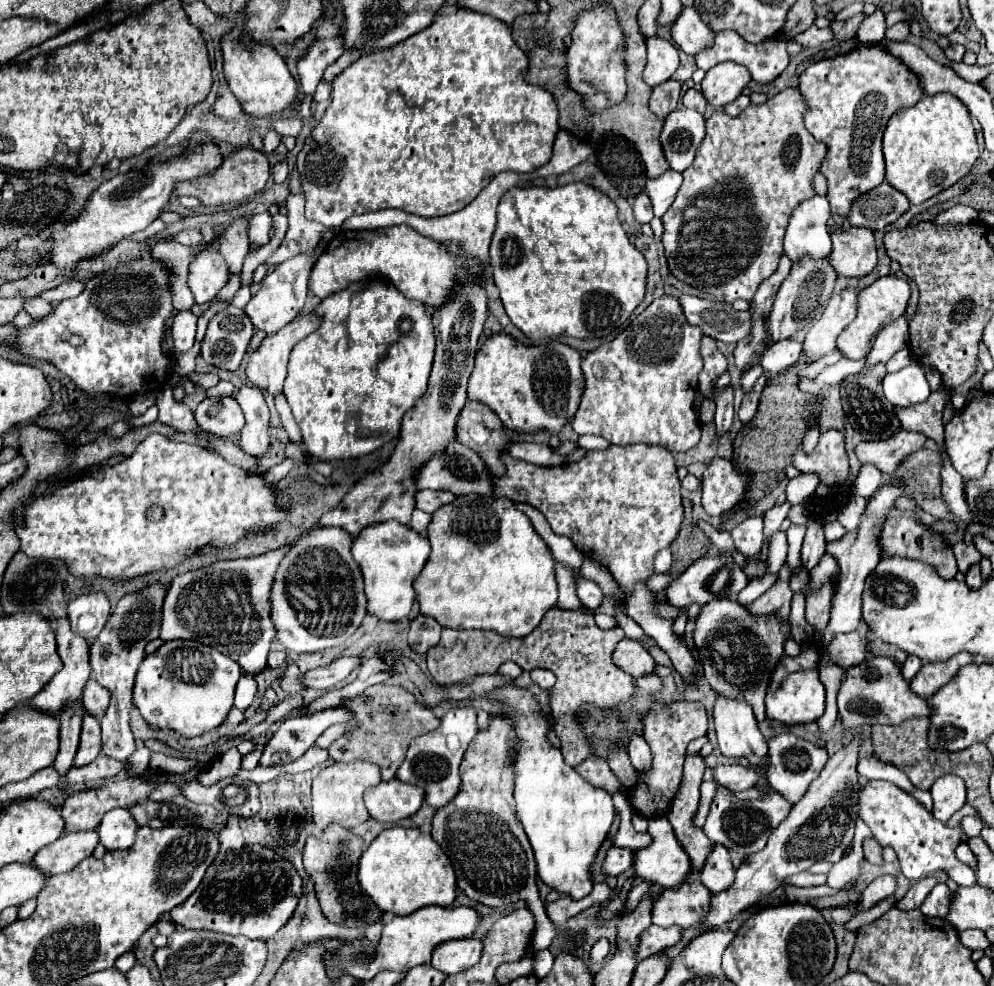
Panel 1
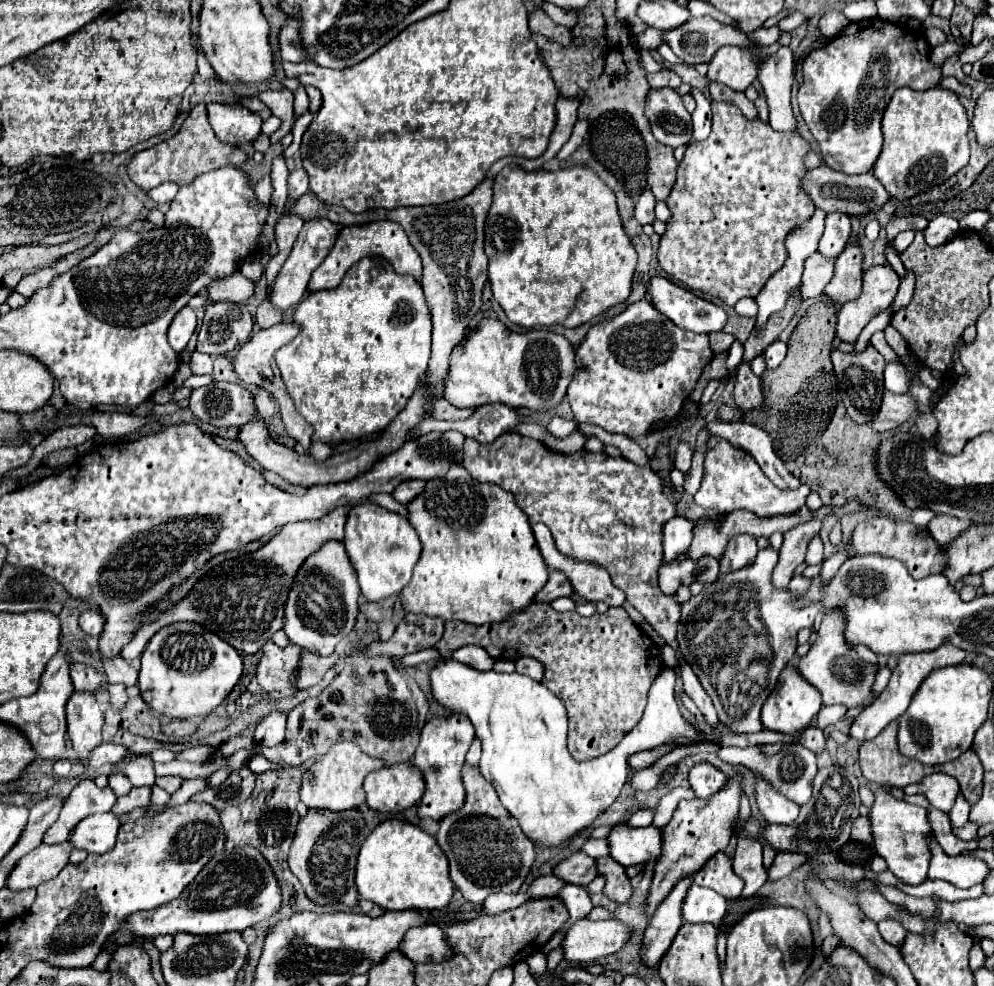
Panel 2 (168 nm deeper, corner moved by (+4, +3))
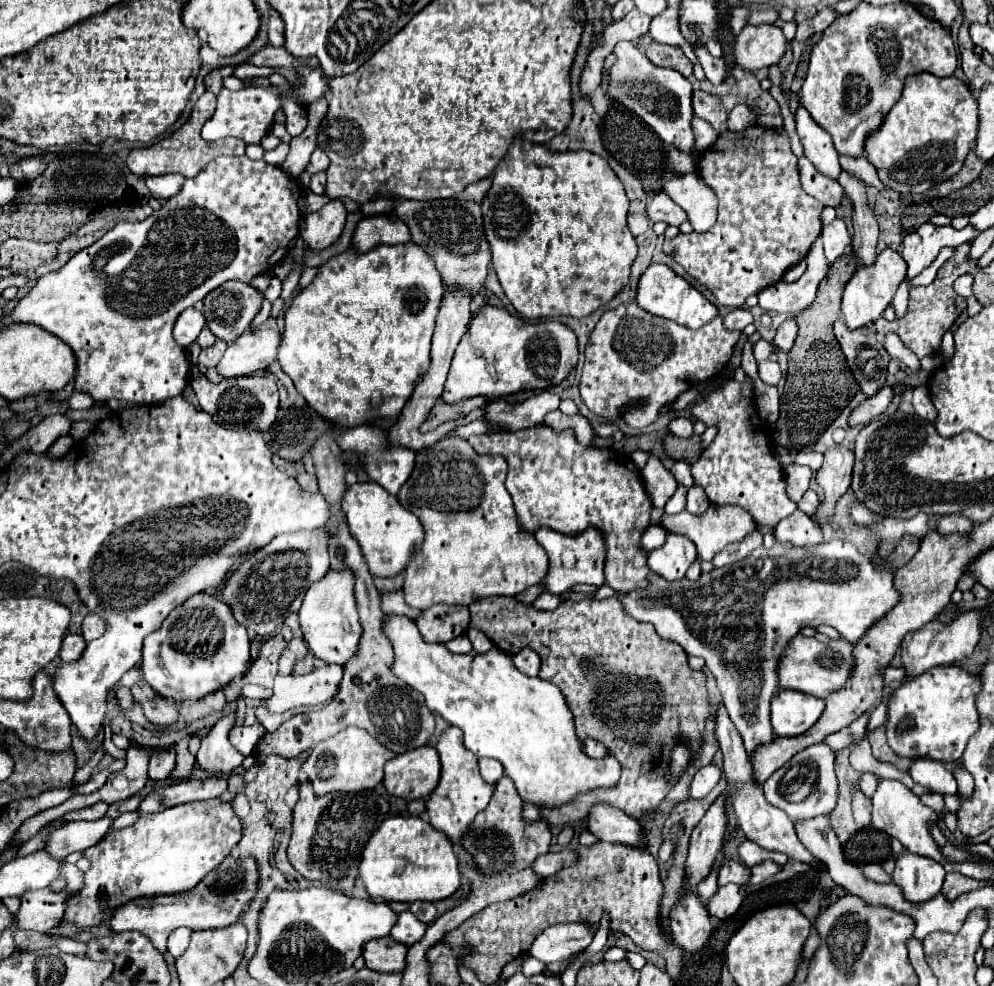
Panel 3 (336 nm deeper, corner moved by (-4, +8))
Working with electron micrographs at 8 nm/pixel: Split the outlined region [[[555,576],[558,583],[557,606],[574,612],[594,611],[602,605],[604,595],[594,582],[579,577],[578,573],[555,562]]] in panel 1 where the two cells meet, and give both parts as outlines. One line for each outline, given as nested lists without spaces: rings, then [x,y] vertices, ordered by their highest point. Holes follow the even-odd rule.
[[[555,562],[555,576],[559,592],[557,606],[574,612],[589,612],[590,610],[580,602],[576,594],[576,582],[579,574]]]
[[[582,577],[577,579],[576,594],[580,602],[590,611],[598,609],[602,605],[602,599],[604,599],[602,590],[594,582],[589,582]]]

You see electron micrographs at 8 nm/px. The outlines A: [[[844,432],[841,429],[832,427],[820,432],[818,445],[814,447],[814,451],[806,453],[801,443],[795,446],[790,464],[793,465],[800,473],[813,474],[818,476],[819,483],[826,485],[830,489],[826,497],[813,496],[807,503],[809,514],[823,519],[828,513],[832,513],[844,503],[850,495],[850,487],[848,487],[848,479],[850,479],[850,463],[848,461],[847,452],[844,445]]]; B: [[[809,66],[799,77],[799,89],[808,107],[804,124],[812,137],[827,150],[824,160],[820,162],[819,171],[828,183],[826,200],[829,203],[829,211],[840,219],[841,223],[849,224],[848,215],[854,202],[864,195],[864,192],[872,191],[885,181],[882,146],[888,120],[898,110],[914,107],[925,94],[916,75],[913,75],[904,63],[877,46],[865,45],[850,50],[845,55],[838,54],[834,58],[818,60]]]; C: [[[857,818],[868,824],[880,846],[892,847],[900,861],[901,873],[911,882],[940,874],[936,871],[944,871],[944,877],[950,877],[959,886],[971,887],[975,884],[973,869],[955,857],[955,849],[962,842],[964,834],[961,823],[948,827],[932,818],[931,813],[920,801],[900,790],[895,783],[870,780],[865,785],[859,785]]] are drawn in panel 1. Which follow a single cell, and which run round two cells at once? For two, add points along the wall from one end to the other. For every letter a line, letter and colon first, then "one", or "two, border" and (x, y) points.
A: one
B: one
C: one

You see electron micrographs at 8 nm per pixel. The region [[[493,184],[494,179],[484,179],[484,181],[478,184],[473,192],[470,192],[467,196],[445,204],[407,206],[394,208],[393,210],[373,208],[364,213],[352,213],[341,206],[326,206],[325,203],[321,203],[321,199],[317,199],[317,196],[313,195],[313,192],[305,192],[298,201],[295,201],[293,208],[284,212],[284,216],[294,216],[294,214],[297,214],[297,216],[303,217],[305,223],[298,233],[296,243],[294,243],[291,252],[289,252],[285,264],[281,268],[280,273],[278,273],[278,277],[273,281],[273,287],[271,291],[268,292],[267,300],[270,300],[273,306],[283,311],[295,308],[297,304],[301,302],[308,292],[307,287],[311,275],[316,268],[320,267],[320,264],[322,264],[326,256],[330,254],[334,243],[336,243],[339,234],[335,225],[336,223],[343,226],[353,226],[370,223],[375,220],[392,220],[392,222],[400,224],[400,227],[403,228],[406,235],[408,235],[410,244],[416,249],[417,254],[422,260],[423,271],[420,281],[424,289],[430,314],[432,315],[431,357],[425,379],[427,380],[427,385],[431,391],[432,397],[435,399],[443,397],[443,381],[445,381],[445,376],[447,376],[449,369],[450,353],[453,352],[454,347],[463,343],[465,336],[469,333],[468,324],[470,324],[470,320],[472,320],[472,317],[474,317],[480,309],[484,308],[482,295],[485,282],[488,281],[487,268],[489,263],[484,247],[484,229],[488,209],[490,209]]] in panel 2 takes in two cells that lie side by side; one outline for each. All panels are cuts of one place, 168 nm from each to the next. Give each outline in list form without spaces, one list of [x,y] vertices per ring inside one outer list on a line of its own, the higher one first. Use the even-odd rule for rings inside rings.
[[[484,179],[481,184],[474,188],[467,196],[463,196],[458,200],[447,202],[445,204],[427,205],[427,206],[407,206],[401,208],[394,208],[393,210],[385,210],[384,208],[373,208],[364,213],[352,213],[346,208],[341,206],[326,206],[321,203],[321,199],[317,199],[313,192],[305,192],[295,205],[289,211],[284,212],[284,216],[297,216],[303,217],[305,221],[313,218],[326,218],[333,222],[339,223],[343,226],[362,225],[370,223],[375,220],[392,220],[400,224],[403,228],[410,244],[416,249],[417,254],[422,260],[422,276],[421,283],[424,289],[424,294],[427,300],[430,314],[432,315],[432,337],[431,337],[431,357],[429,366],[427,368],[425,379],[431,391],[433,398],[443,397],[443,388],[445,376],[450,364],[450,353],[453,352],[454,347],[463,343],[465,336],[469,333],[469,325],[472,317],[484,308],[482,303],[482,295],[485,282],[488,281],[488,257],[486,257],[484,241],[485,241],[485,223],[488,209],[490,209],[491,195],[493,191],[494,179]]]
[[[313,218],[305,221],[285,264],[278,273],[276,280],[273,281],[271,291],[268,292],[267,300],[270,300],[273,306],[287,311],[290,308],[295,308],[301,302],[308,292],[307,287],[311,275],[330,254],[338,234],[336,225],[326,218]]]

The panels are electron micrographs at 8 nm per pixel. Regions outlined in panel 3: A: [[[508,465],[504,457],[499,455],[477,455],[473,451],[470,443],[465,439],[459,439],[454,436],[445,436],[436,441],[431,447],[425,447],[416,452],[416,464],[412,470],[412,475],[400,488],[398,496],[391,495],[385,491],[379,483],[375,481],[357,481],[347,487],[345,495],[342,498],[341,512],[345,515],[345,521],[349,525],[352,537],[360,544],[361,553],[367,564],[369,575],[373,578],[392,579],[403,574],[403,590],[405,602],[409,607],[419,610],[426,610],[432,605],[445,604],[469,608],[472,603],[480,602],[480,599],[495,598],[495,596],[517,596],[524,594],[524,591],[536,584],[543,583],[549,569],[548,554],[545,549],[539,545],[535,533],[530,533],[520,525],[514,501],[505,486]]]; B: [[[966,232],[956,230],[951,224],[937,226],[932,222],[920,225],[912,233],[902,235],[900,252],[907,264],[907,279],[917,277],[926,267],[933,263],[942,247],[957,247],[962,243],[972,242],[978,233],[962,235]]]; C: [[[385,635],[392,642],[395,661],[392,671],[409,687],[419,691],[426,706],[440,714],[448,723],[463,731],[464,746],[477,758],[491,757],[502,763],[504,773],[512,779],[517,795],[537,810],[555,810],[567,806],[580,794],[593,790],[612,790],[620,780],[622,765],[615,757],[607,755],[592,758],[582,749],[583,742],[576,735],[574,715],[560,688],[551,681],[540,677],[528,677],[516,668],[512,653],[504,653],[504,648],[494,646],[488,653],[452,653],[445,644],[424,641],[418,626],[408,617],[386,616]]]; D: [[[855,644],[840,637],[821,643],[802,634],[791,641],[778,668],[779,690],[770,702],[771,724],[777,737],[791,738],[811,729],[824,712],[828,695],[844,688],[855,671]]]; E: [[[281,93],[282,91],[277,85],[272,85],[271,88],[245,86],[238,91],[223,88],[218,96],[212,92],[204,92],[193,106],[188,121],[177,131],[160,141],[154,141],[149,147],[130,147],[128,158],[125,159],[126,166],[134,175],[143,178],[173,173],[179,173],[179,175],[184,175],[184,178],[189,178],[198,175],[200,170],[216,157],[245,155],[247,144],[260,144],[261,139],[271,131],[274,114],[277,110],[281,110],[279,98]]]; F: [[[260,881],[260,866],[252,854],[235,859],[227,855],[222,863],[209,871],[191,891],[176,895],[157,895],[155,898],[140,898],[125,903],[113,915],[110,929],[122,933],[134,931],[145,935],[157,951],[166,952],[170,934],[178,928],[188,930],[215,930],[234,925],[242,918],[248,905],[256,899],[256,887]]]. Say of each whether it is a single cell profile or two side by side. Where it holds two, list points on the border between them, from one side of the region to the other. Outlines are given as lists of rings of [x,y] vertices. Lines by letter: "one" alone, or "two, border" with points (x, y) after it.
A: two, border (397, 496), (397, 500), (419, 520), (423, 530), (421, 548), (405, 568), (404, 574)
B: one
C: one
D: two, border (779, 688), (800, 690), (813, 694), (822, 700)
E: two, border (217, 96), (215, 108), (201, 127), (200, 134), (206, 140), (231, 136), (246, 144)
F: one

